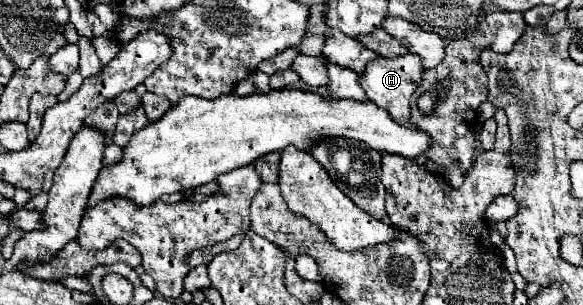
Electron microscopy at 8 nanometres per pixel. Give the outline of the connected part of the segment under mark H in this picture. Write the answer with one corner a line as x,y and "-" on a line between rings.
407,53
403,57
393,57
393,59
377,57
367,65
367,69
361,75
359,83
365,89
369,101
373,101
375,105
387,109
389,115
397,123
407,125
411,121
411,101
415,97
415,91
421,85
423,73
425,73
425,69
421,67
421,59
417,59
417,55
413,55
413,53

